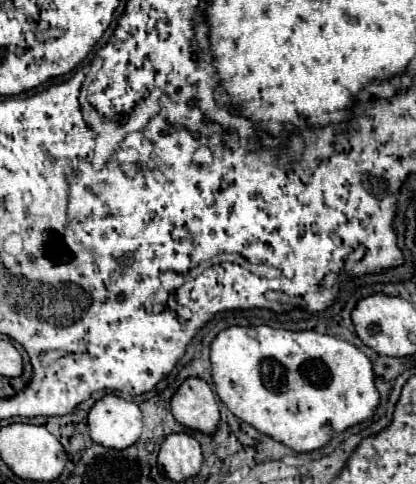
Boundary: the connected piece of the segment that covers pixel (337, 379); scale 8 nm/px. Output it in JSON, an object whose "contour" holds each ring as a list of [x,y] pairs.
{"contour":[[[232,325],[214,337],[210,345],[210,361],[212,381],[220,401],[226,403],[238,419],[300,453],[314,451],[326,445],[336,433],[372,417],[380,401],[370,359],[352,343],[318,331],[288,331],[270,325]]]}

